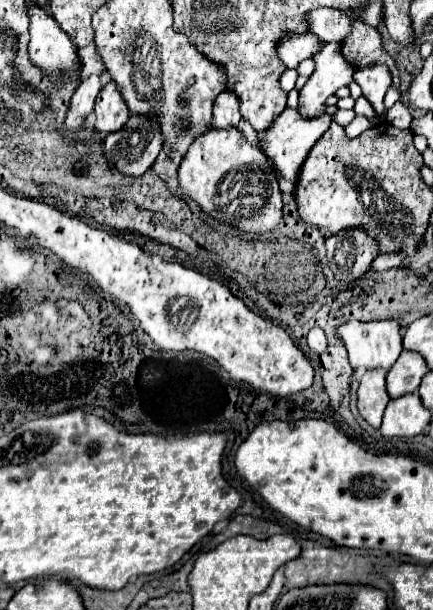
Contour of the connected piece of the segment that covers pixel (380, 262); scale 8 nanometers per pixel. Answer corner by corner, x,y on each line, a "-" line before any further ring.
379,254
373,260
371,268
373,270
389,270
389,268
395,268
395,266
403,264
403,260
405,260
405,254

